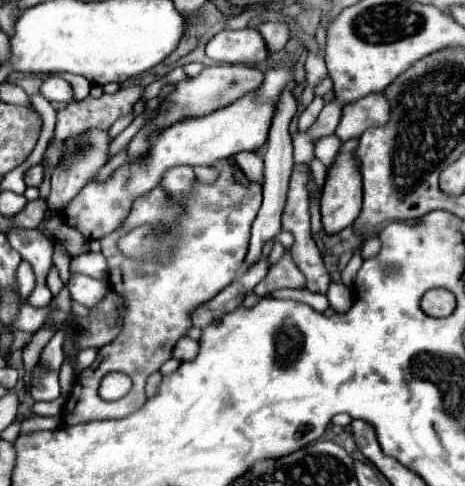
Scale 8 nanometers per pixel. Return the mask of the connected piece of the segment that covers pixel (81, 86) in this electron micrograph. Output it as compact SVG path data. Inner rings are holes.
M62 74L62 78L64 78L66 82L70 82L70 86L72 86L72 90L74 90L74 98L76 98L76 100L84 100L84 98L90 94L90 88L92 88L92 84L90 84L88 80L84 80L82 76Z

